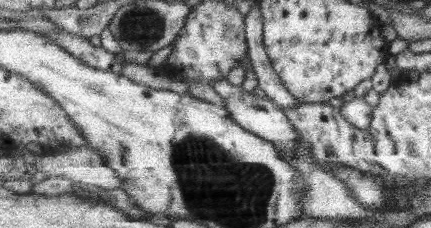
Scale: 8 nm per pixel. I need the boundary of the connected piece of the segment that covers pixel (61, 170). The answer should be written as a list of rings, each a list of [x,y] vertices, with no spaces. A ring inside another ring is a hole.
[[[91,146],[82,147],[70,147],[63,153],[48,154],[45,158],[39,158],[39,168],[41,171],[49,175],[49,177],[61,177],[73,182],[83,182],[85,184],[91,184],[93,186],[101,187],[106,190],[113,190],[113,188],[121,188],[121,182],[125,179],[121,179],[121,176],[117,175],[117,172],[113,170],[113,167],[106,165],[103,158],[97,151]]]

